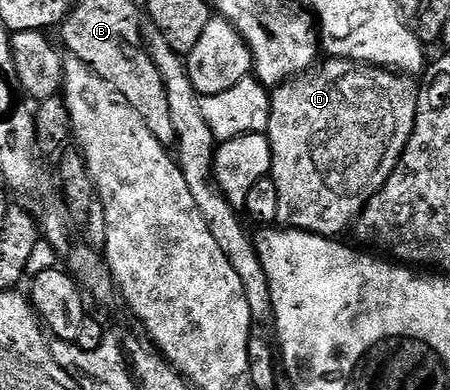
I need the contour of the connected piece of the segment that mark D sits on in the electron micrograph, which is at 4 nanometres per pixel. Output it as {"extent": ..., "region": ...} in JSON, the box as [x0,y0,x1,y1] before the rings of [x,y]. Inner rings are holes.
{"extent":[267,59,418,239],"region":[[[329,59],[326,60],[326,62],[327,63],[325,66],[323,66],[324,64],[322,64],[316,71],[303,73],[300,77],[294,77],[292,81],[284,81],[283,84],[276,86],[276,88],[272,90],[272,101],[270,103],[270,123],[267,130],[267,136],[269,139],[269,146],[271,147],[271,155],[273,156],[271,176],[273,178],[273,182],[275,183],[275,191],[279,191],[279,215],[277,216],[276,224],[287,229],[297,229],[301,233],[313,233],[314,235],[316,235],[316,237],[328,237],[330,239],[337,239],[342,236],[340,233],[343,232],[344,229],[348,227],[348,225],[350,228],[350,226],[352,226],[354,222],[356,222],[357,218],[360,217],[361,212],[365,210],[365,204],[367,204],[367,202],[369,202],[369,200],[371,200],[371,198],[373,198],[374,195],[376,195],[377,192],[379,192],[380,189],[383,188],[383,186],[387,183],[387,179],[391,174],[393,174],[395,167],[401,161],[403,151],[407,147],[407,143],[411,139],[413,128],[415,127],[418,90],[416,88],[413,89],[412,83],[409,82],[412,80],[410,80],[408,76],[402,75],[400,73],[395,73],[387,69],[378,69],[376,65],[364,65],[362,61],[343,61],[340,59]]]}

